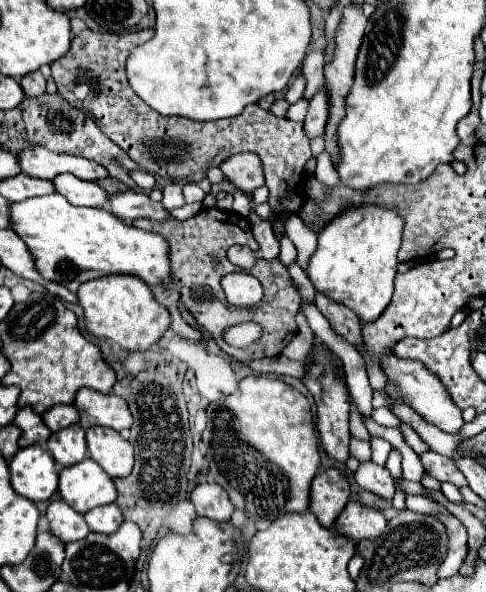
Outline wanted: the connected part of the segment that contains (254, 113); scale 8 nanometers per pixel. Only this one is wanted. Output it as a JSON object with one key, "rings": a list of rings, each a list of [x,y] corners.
{"rings":[[[82,30],[78,36],[74,36],[70,50],[52,64],[52,78],[58,86],[58,92],[74,106],[80,108],[82,112],[88,110],[92,120],[96,120],[98,128],[114,142],[118,144],[142,170],[156,172],[162,178],[188,178],[194,172],[200,172],[204,166],[218,166],[222,160],[230,158],[232,154],[238,152],[254,152],[262,160],[262,168],[266,172],[266,188],[270,190],[268,204],[272,206],[272,214],[268,222],[272,224],[272,230],[276,236],[284,234],[284,224],[292,214],[300,212],[300,206],[304,204],[304,164],[310,160],[310,140],[304,132],[302,122],[292,122],[288,118],[278,118],[272,112],[262,110],[258,104],[244,108],[244,112],[236,118],[226,118],[226,120],[214,120],[214,122],[194,122],[194,120],[184,120],[180,116],[164,118],[152,108],[148,108],[134,92],[128,88],[124,64],[128,58],[128,52],[136,44],[144,44],[154,36],[154,30],[140,30],[134,34],[110,34],[110,32],[92,32],[92,30]]]}

